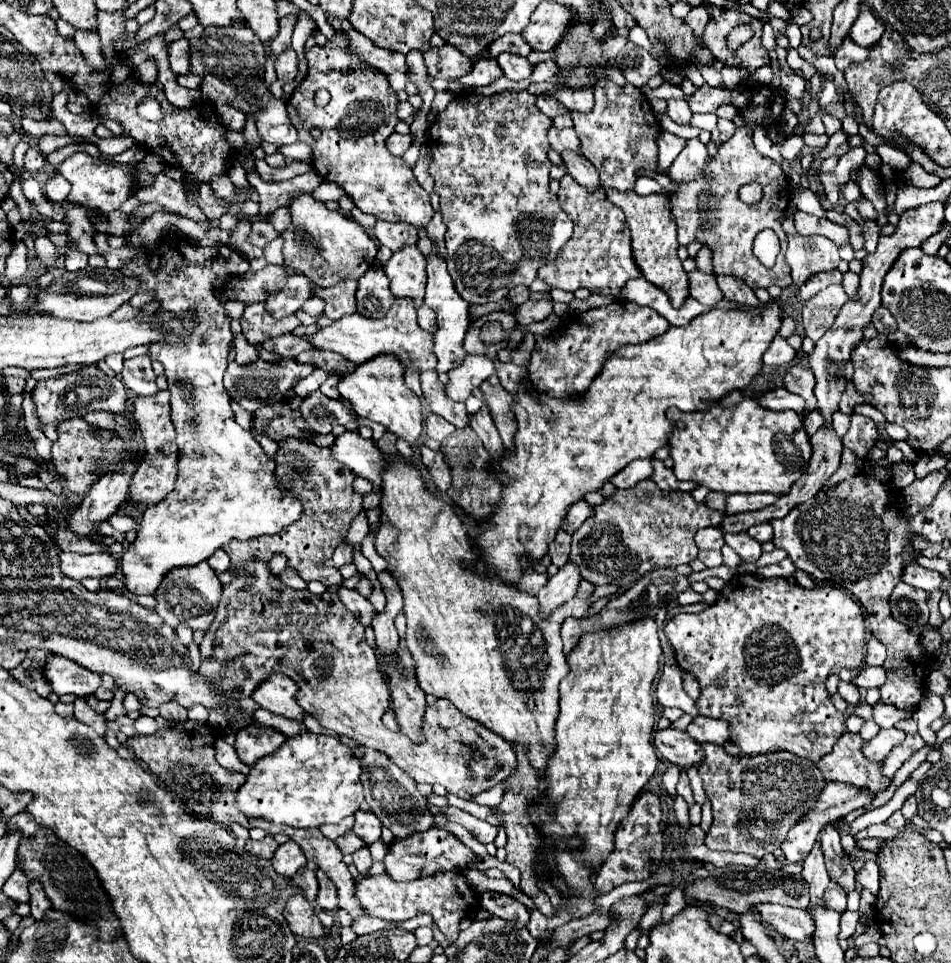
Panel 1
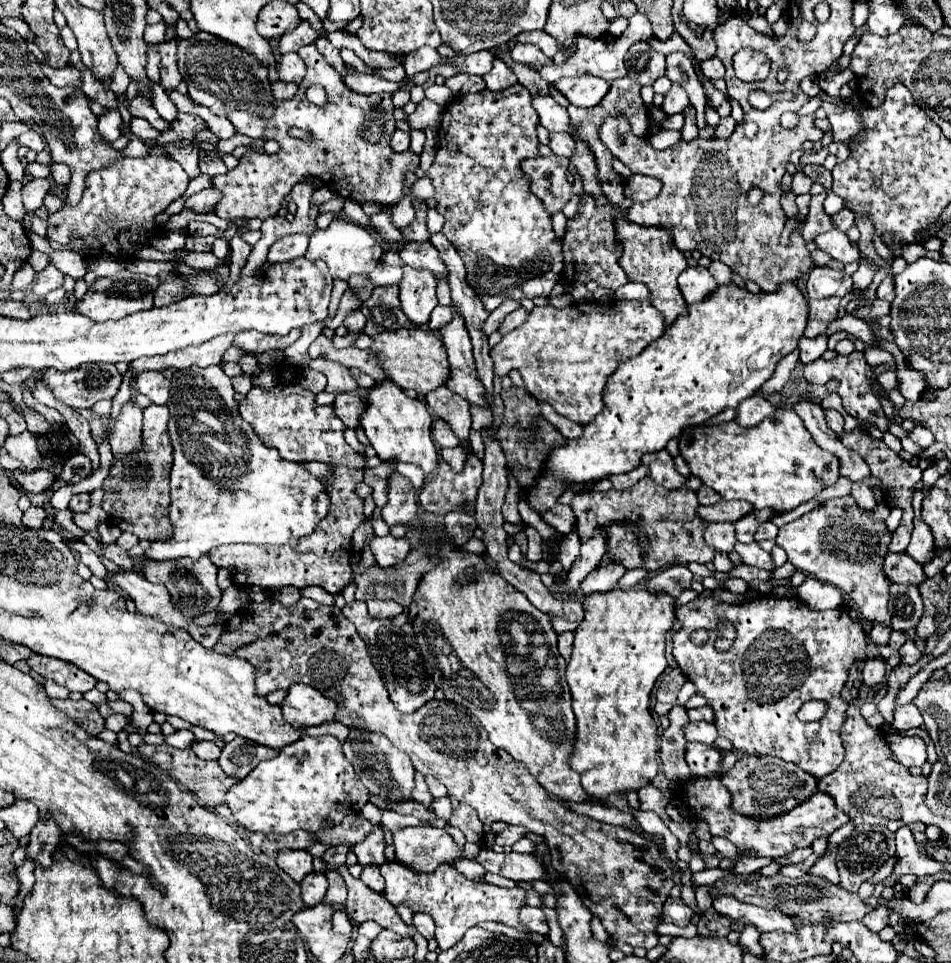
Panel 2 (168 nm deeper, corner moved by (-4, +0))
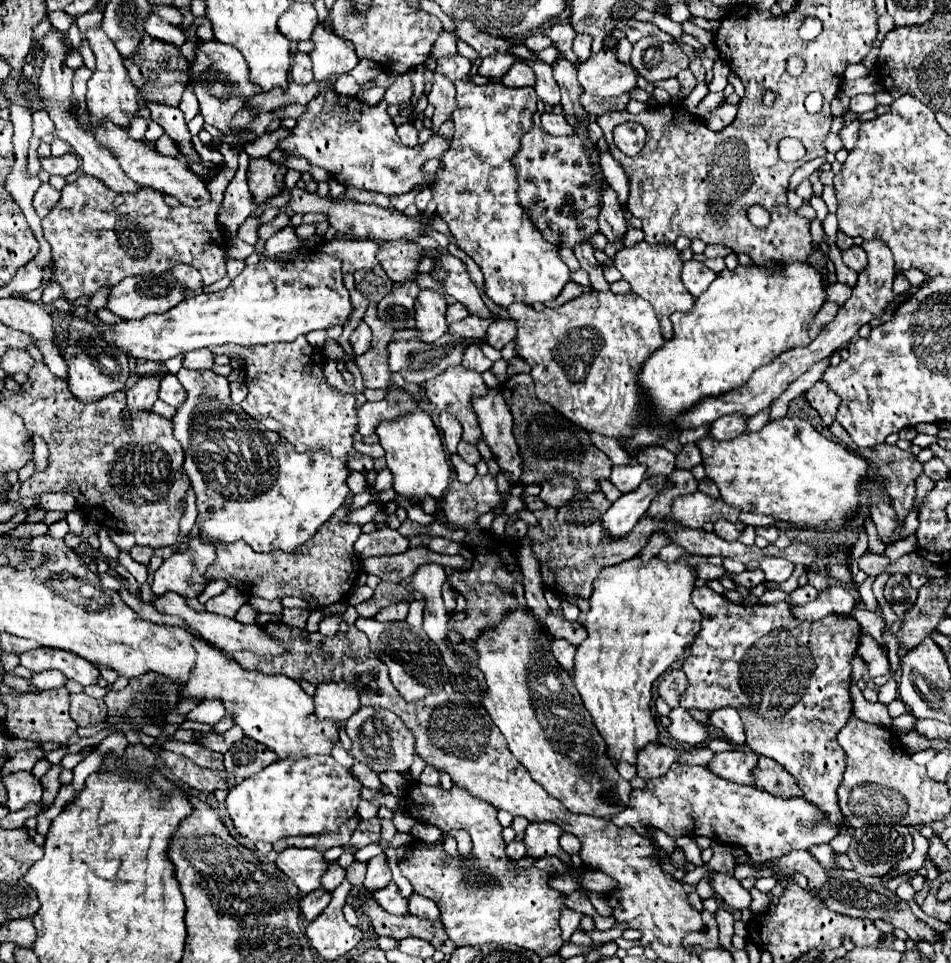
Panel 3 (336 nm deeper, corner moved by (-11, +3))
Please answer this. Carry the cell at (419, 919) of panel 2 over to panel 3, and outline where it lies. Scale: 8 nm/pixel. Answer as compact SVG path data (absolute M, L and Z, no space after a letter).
M414 892L414 894L408 898L408 904L410 904L410 914L414 914L414 916L428 918L428 920L440 918L438 906L436 906L430 898L424 898L424 896L420 896L420 894Z

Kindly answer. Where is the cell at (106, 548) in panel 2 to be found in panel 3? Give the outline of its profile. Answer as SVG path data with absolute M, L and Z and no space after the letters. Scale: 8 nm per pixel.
M134 546L130 554L132 554L132 558L134 558L136 562L140 562L140 564L148 566L148 564L150 564L150 554L152 554L152 548L148 548L148 546Z

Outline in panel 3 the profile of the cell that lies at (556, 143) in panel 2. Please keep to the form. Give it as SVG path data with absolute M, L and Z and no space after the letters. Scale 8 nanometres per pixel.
M544 112L544 114L542 114L542 128L544 128L546 132L550 132L552 136L570 136L570 134L574 134L574 130L566 124L564 114Z

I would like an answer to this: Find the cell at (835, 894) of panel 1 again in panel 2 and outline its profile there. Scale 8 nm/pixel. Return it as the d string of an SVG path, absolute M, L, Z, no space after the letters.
M857 825L855 831L839 845L839 851L837 851L837 867L841 875L839 887L855 893L859 885L867 881L869 877L873 877L875 869L879 869L879 865L891 855L895 855L895 833L893 831L881 825Z

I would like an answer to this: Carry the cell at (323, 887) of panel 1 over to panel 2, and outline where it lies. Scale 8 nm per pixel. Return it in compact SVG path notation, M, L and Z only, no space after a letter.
M327 871L327 881L329 881L329 889L325 895L325 903L333 903L333 905L343 905L347 899L347 887L345 881L341 879L341 875L337 875L337 871Z

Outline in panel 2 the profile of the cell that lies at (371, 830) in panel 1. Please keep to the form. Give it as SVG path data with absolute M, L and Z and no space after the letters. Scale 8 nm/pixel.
M375 825L373 831L357 845L353 845L353 853L359 859L359 865L383 865L385 863L385 841L381 825Z

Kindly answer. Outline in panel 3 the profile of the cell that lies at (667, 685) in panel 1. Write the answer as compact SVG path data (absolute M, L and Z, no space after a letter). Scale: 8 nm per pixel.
M722 708L712 712L710 716L710 724L720 728L726 738L736 744L736 746L744 746L744 730L742 730L742 720L738 716L738 712L734 712L732 708Z

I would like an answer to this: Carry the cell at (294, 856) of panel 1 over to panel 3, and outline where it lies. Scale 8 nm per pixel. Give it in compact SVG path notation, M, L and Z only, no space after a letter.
M286 848L278 854L276 866L298 886L302 894L310 894L320 888L320 878L324 876L328 864L322 852L312 848Z

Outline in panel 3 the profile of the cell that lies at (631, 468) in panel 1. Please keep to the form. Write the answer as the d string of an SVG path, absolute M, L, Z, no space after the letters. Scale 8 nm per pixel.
M632 464L632 466L614 466L612 468L612 476L610 476L610 482L622 492L632 492L640 486L640 482L644 480L644 474L646 474L646 468L644 464Z

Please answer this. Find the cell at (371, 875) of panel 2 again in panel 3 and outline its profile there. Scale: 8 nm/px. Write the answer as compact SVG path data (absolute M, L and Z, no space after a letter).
M390 882L386 888L378 890L374 894L374 900L390 914L396 914L396 916L408 916L410 914L408 902L406 902L406 898L402 898L402 894L394 882Z

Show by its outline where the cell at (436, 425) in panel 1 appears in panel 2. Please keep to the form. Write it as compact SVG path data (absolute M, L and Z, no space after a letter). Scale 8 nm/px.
M435 419L435 423L433 423L433 437L435 437L435 443L439 447L457 447L459 445L459 439L455 437L451 427L443 419Z

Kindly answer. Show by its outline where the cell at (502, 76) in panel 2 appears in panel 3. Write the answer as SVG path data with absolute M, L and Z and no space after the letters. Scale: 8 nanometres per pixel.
M516 62L508 70L508 74L502 78L502 82L506 86L510 86L510 88L524 88L524 86L534 86L536 84L536 76L524 62Z

